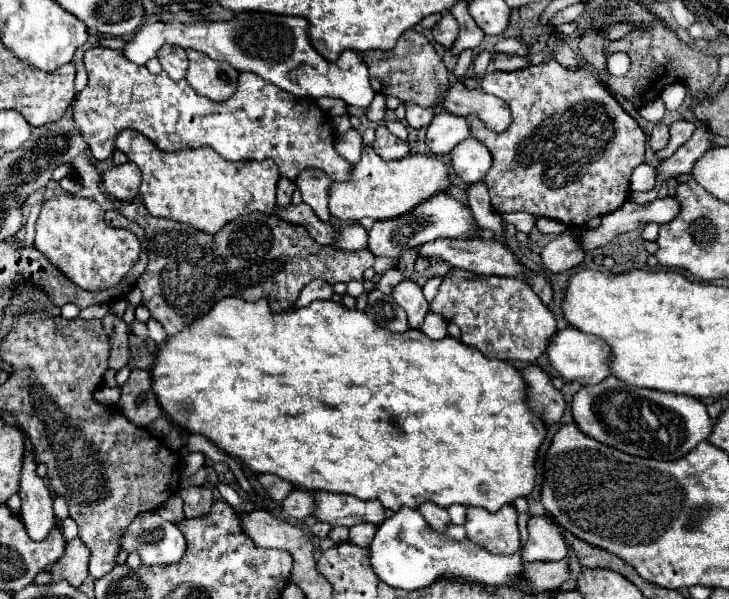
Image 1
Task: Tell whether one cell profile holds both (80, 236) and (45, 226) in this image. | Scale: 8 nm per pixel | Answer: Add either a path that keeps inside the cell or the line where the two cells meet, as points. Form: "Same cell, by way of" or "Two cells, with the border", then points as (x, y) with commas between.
Same cell, by way of (45, 225)

